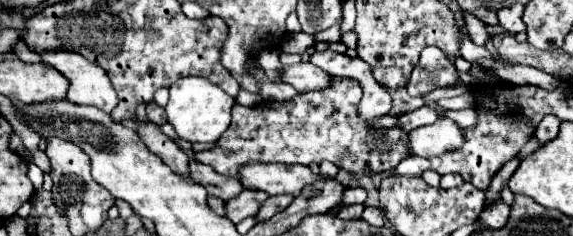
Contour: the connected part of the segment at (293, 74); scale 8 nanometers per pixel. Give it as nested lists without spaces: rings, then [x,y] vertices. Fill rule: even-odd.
[[[302,61],[298,65],[284,65],[280,69],[280,77],[282,77],[282,83],[292,85],[300,93],[330,87],[330,75],[318,71],[318,67],[314,67],[308,61]]]

